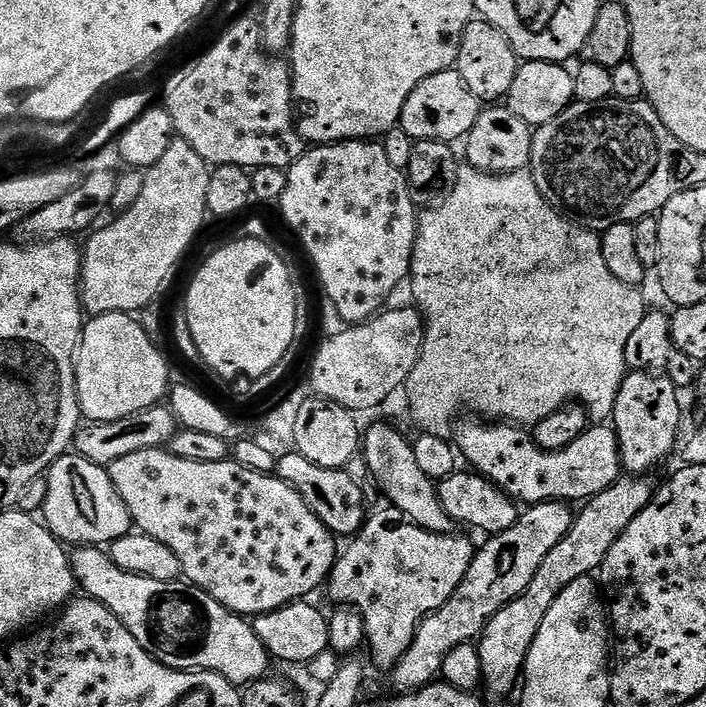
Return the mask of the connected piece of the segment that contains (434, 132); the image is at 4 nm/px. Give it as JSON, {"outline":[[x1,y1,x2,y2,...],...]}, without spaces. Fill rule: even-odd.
{"outline":[[449,70,430,74,418,86,414,86,414,94,406,98,406,106,402,106,399,128,406,130,410,138,418,140,443,140,445,142,463,141,468,132,478,122,482,111,482,102,474,94,470,94,470,86,462,82,459,72]]}

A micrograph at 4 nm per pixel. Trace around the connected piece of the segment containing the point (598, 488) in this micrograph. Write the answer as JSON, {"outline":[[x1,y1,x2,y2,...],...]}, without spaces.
{"outline":[[468,418,464,425,461,423,455,429,454,444,459,455,469,460,473,473,485,476,487,480,497,484,507,496,524,506,533,504,545,504,548,500,561,502,587,502,592,497,602,494,613,482,621,479,622,465,620,462,620,443,615,431,608,426,590,426,570,446,566,446,557,452,542,450,532,438,531,431,517,426,511,422,485,422,480,418]]}

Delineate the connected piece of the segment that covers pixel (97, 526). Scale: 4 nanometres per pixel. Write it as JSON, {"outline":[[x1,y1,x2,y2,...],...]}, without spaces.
{"outline":[[79,454,59,456,46,473,48,489,44,492,43,523,57,540,68,546,110,546,118,538,133,531,132,515,126,510,126,502,118,494,114,482,103,464,90,462]]}

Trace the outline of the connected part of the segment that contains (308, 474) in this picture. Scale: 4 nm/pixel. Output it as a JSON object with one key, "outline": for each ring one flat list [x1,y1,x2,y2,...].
{"outline":[[288,450,285,456,281,455,277,459,275,475,285,480,294,490,298,490,306,506,310,506,310,510,314,510,314,514,318,514,320,521,337,537,351,538,364,525,364,492,356,485,359,484,357,477,350,475,347,470,314,466,310,458,302,458,302,454]]}

